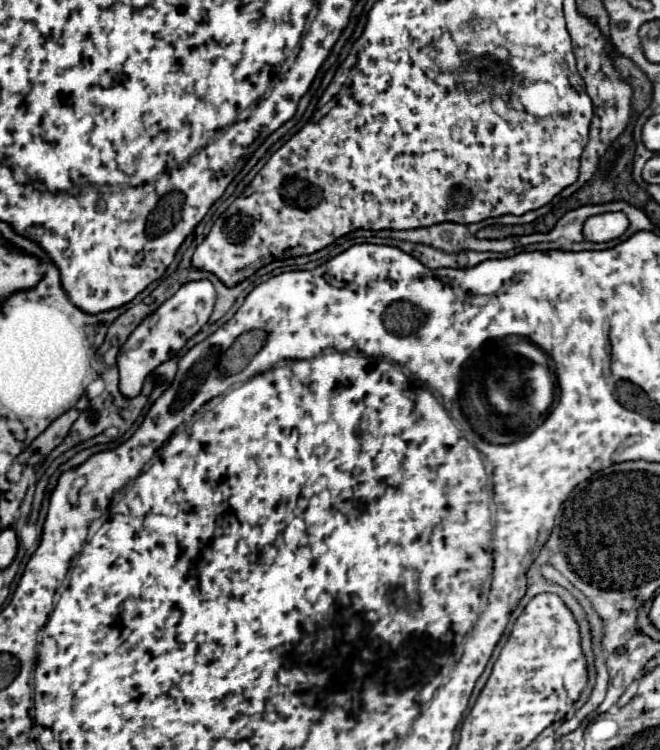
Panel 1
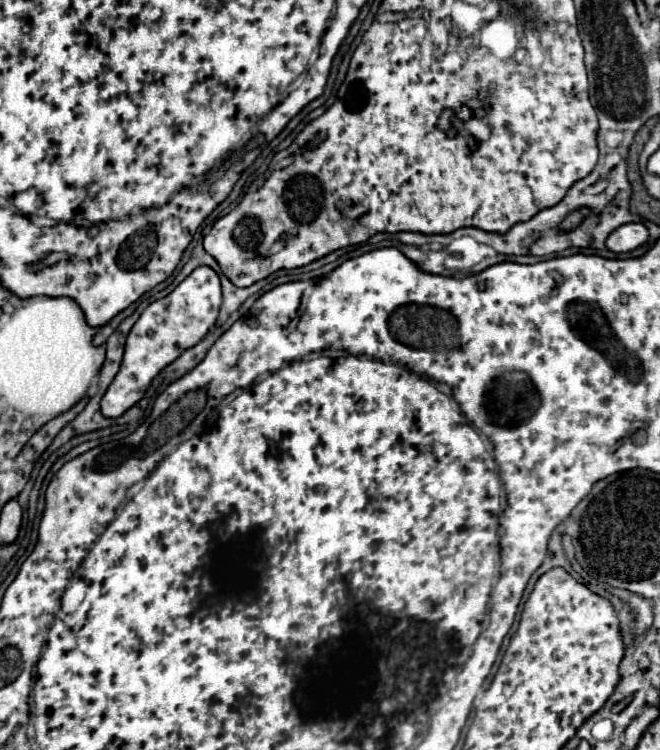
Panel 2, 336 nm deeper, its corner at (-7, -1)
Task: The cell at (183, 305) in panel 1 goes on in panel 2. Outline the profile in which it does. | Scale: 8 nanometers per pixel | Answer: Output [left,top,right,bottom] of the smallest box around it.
[100,267,222,417]

